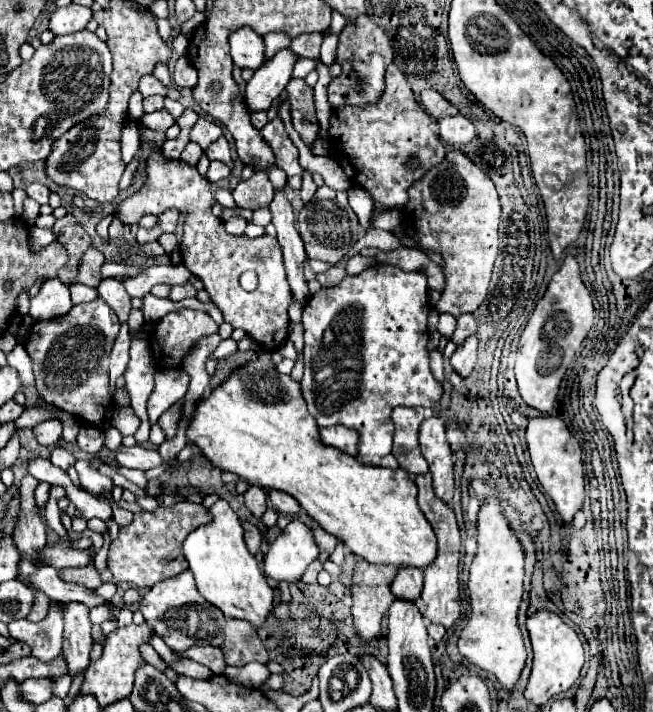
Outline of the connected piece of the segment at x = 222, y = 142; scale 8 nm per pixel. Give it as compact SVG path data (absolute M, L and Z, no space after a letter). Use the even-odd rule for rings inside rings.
M220 137L220 139L216 139L208 149L206 149L206 155L210 157L210 159L216 159L216 161L224 161L224 163L228 163L228 166L233 167L233 160L231 149L228 147L228 141L226 141L226 137Z

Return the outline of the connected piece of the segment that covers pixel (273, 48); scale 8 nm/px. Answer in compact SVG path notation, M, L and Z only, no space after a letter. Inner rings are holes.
M266 33L262 39L264 39L264 45L266 45L266 59L290 45L288 35L284 35L284 33Z

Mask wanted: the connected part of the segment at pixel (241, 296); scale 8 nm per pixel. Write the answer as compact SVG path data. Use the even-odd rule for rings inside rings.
M152 149L152 155L146 159L146 183L116 207L114 217L132 227L138 225L144 215L162 215L168 209L176 209L182 217L186 217L180 243L182 263L204 283L212 303L222 311L224 321L228 321L234 329L244 329L264 347L280 347L288 337L288 305L292 301L292 291L286 281L276 237L262 235L250 239L246 235L226 233L224 221L212 215L212 183L202 177L194 165L182 159L168 161L162 157L162 149ZM246 269L254 269L258 275L258 287L252 293L246 293L238 281Z

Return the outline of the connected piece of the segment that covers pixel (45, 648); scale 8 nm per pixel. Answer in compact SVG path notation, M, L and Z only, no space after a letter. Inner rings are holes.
M52 603L48 615L40 623L26 623L14 621L8 625L10 637L32 647L32 655L40 661L52 661L62 651L62 609L60 605Z

